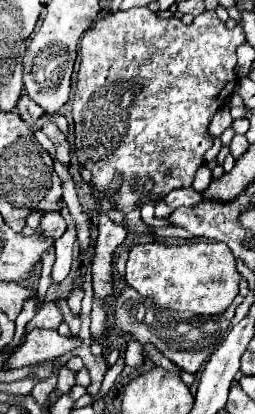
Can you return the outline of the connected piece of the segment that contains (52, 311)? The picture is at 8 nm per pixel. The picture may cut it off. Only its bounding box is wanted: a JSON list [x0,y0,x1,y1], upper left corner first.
[27,302,63,332]

